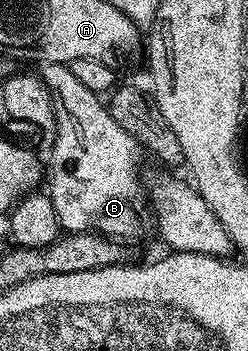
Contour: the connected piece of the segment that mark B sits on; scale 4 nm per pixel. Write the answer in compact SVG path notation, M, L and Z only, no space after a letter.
M50 61L44 62L40 66L39 69L39 75L45 80L47 83L47 87L52 91L53 93L53 110L57 113L57 143L55 146L55 151L50 152L48 154L49 157L49 165L47 161L47 185L49 181L49 186L47 186L47 192L49 195L49 198L51 199L51 203L55 207L55 215L57 216L57 223L58 226L62 230L64 230L65 233L99 233L102 237L108 237L115 241L120 241L122 243L130 243L129 241L133 241L136 239L137 236L141 233L141 208L146 208L147 205L147 193L146 190L143 188L143 181L141 185L141 157L143 158L142 150L139 148L137 141L131 136L127 135L127 131L123 131L123 127L119 127L119 123L115 123L115 119L111 119L111 115L109 114L109 107L108 104L98 94L92 93L91 91L87 91L87 87L83 87L83 83L79 83L79 79L75 79L75 75L71 75L71 71L69 70L68 65L60 65L59 63L51 63Z

